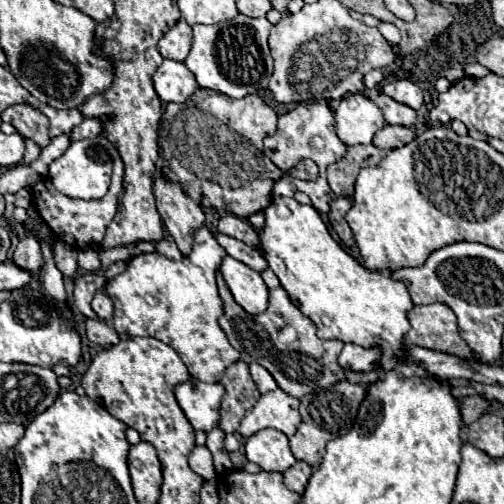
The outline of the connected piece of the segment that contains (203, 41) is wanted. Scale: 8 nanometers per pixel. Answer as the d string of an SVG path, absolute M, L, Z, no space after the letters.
M236 15L234 19L216 23L216 25L194 25L194 41L192 49L186 57L188 69L196 75L196 81L204 89L220 91L232 99L242 99L250 93L260 93L262 89L268 87L268 81L272 77L272 55L268 49L268 33L270 33L272 23L266 17L248 17L248 15Z

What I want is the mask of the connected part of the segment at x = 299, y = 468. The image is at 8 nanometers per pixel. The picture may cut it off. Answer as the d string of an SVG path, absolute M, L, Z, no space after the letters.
M296 461L290 469L286 469L284 473L284 485L296 493L304 491L304 485L308 483L308 477L312 475L312 467L304 461Z

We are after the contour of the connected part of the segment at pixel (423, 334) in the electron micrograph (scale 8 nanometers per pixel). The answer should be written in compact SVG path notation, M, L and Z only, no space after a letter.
M444 303L414 305L408 311L410 331L404 335L408 345L420 345L434 351L444 351L468 359L470 349L458 335L456 315Z

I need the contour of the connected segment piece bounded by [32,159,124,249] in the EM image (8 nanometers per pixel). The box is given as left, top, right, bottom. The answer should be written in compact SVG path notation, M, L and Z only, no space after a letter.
M120 159L114 161L114 173L112 173L112 183L110 183L110 189L108 193L102 197L102 199L96 199L96 201L82 201L82 199L70 199L66 195L62 195L54 185L52 181L44 179L44 181L38 181L34 187L32 187L32 193L34 193L34 205L36 205L36 211L38 215L42 217L42 221L46 221L46 225L54 231L54 235L68 243L70 247L74 249L84 249L92 243L100 243L102 237L104 237L104 231L106 227L110 225L110 221L114 219L116 215L116 209L118 209L118 197L120 197L120 191L122 191L122 175L124 175L124 165Z

